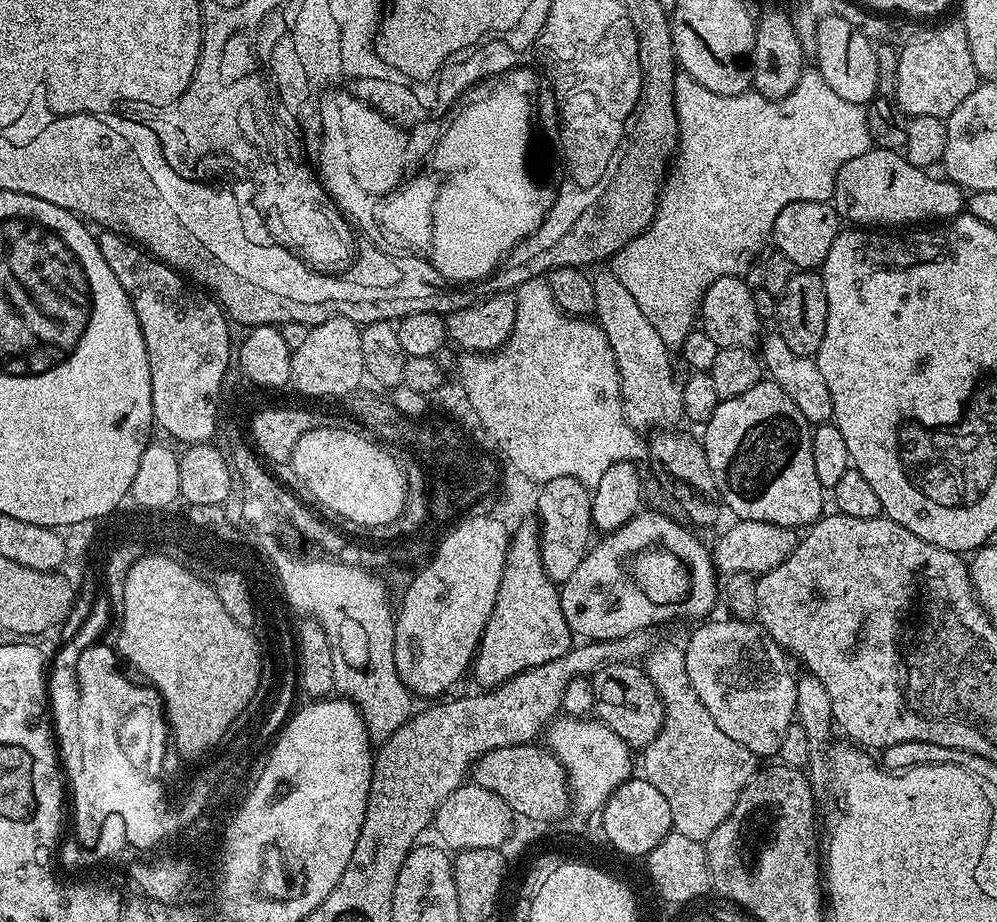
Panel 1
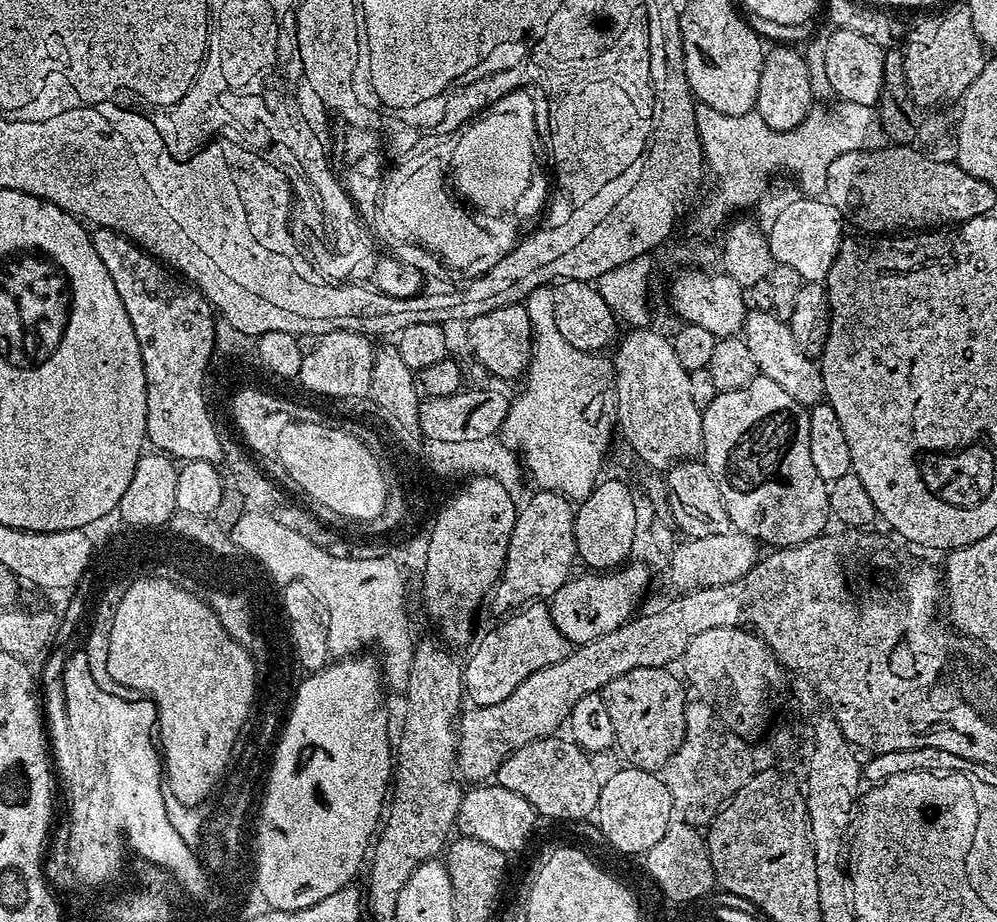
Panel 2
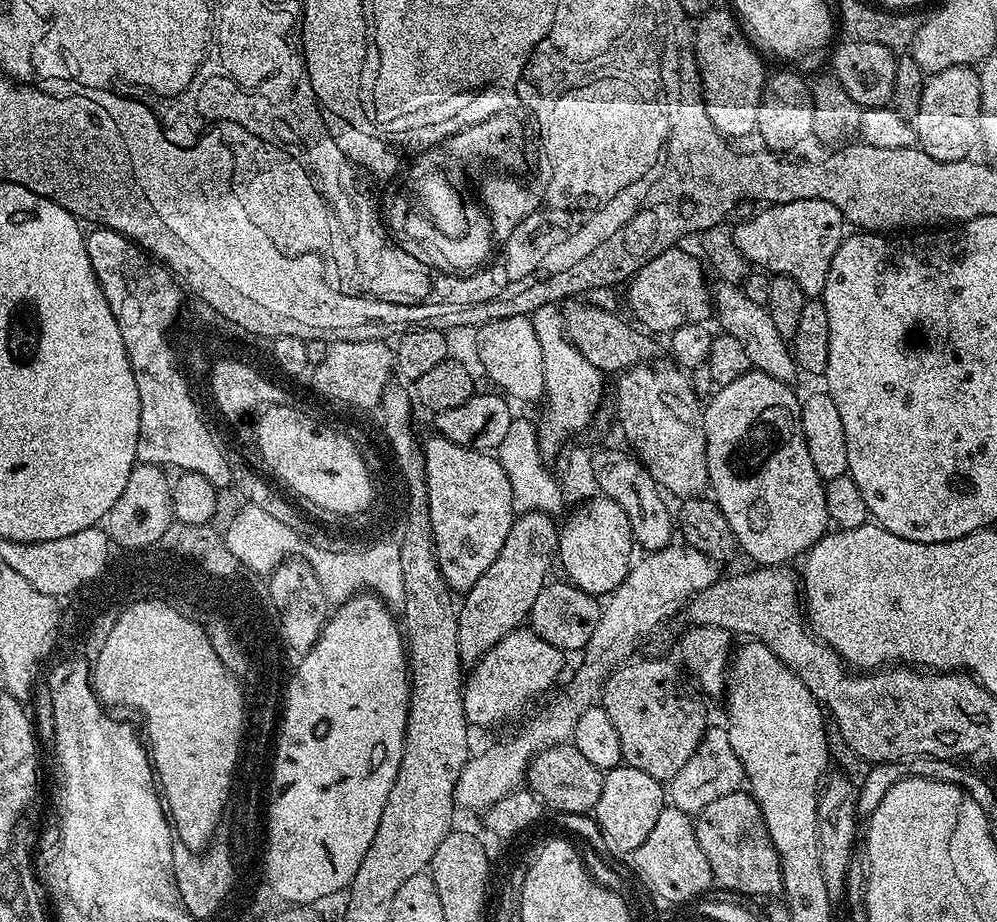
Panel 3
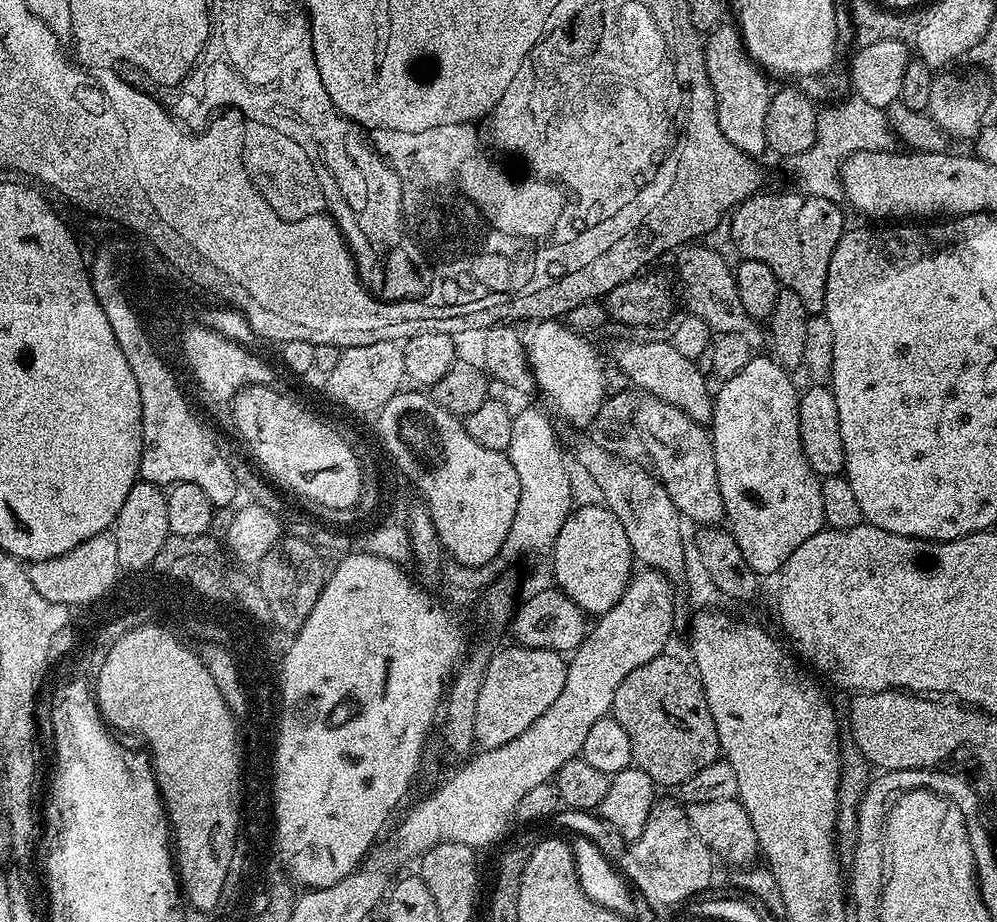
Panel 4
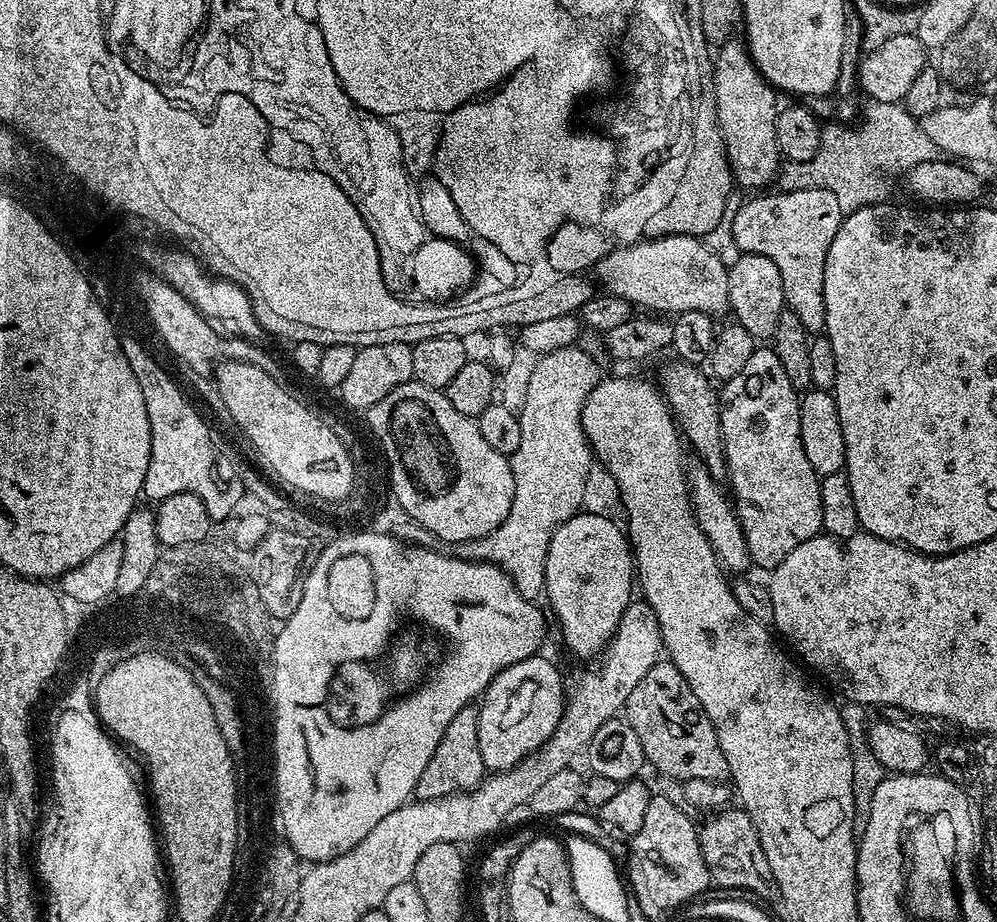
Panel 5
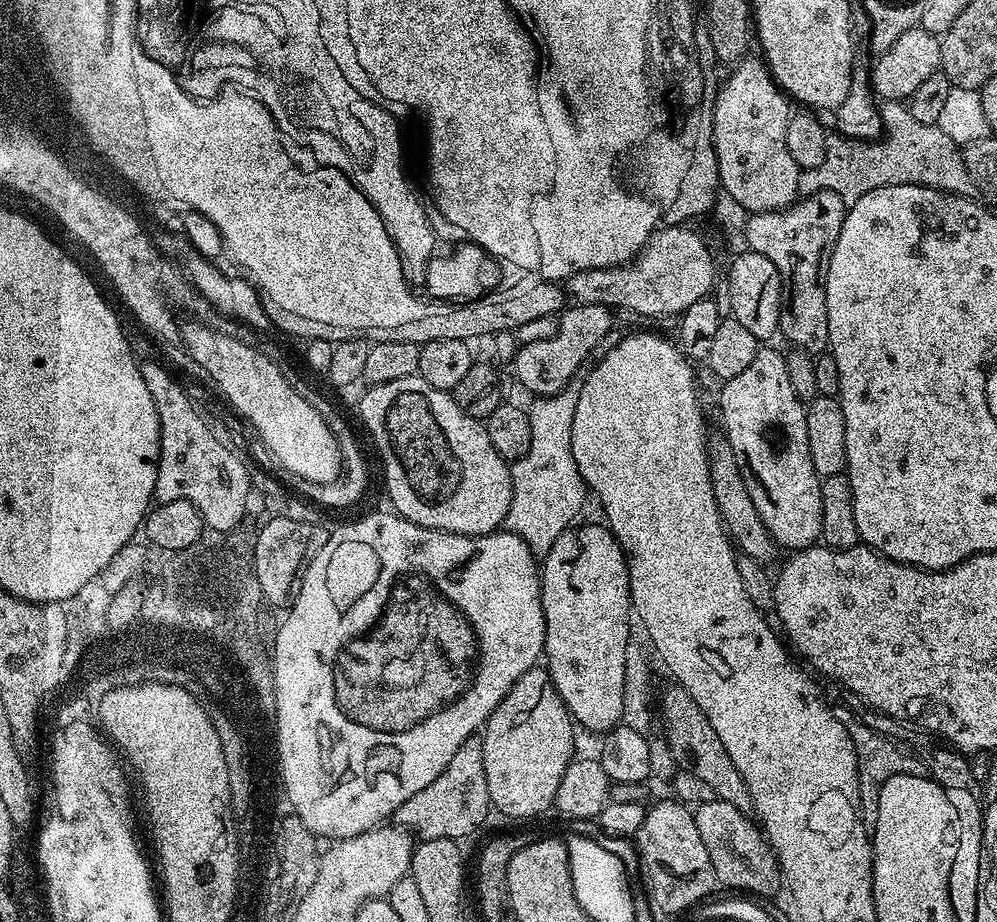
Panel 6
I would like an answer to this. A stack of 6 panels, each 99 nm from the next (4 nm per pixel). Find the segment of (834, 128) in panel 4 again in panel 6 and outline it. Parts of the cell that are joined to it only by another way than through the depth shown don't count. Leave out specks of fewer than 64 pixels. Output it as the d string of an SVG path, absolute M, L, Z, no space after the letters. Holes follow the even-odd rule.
M885 100L880 104L880 121L884 131L879 140L852 140L849 136L829 135L822 166L801 171L799 195L806 197L815 192L833 192L844 199L845 205L850 205L862 198L862 194L870 194L870 190L882 186L921 184L939 192L965 196L967 200L981 199L974 178L970 178L970 170L966 170L961 149L942 134L939 124L917 122L907 103L899 100Z

